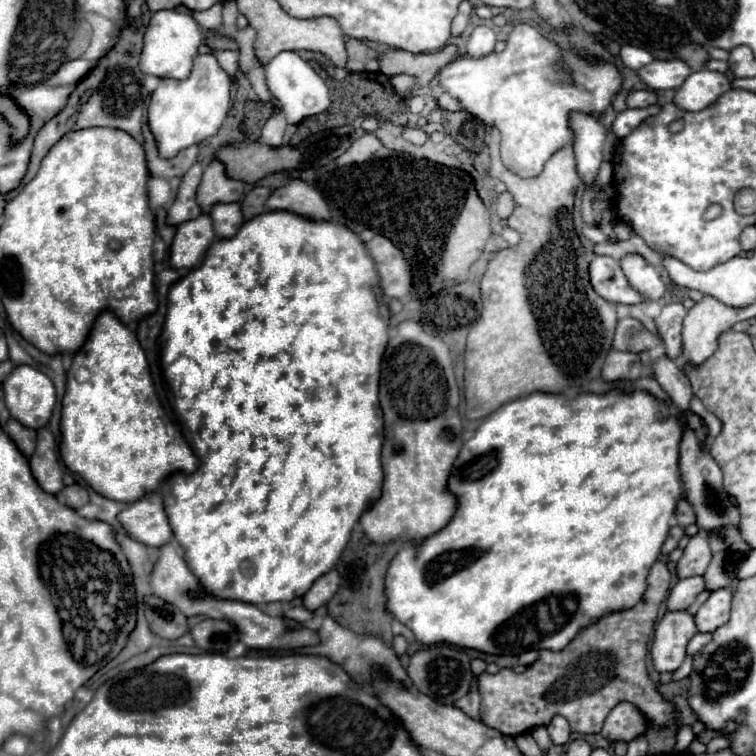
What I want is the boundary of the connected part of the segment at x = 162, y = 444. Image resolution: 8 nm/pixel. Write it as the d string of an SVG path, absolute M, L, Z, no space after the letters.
M110 310L96 316L86 342L72 356L72 366L66 374L66 394L62 398L60 456L66 468L80 474L98 494L120 502L132 502L136 496L144 496L144 492L158 490L164 478L172 472L194 472L198 468L194 450L160 406L146 354L136 334Z

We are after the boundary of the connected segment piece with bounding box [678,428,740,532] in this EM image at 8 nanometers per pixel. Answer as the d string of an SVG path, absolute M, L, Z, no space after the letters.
M684 430L682 442L680 442L680 474L682 474L682 486L684 486L684 498L690 502L696 524L704 532L720 530L720 528L738 528L740 526L740 512L736 504L730 502L730 496L722 488L722 472L714 458L710 456L710 442L700 440L694 430Z

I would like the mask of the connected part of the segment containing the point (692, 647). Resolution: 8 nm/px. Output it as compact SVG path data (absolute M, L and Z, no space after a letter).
M696 634L690 642L688 642L688 654L690 656L694 656L694 654L698 654L708 642L712 640L712 636L710 634Z

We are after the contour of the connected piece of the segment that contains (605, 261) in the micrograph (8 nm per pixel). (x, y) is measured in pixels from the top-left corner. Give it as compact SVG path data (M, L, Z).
M594 256L588 266L590 284L598 296L620 304L638 304L644 298L628 284L620 262L610 256Z

